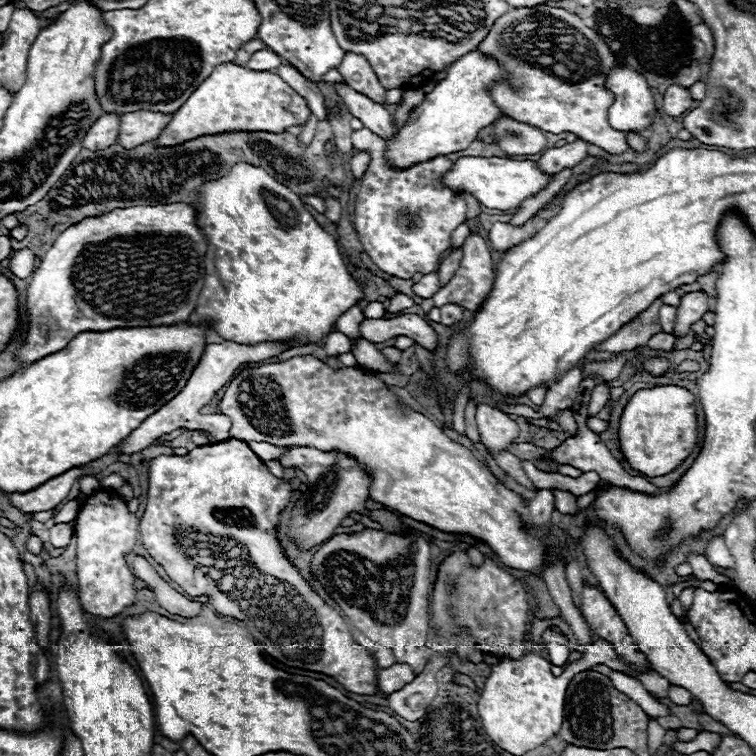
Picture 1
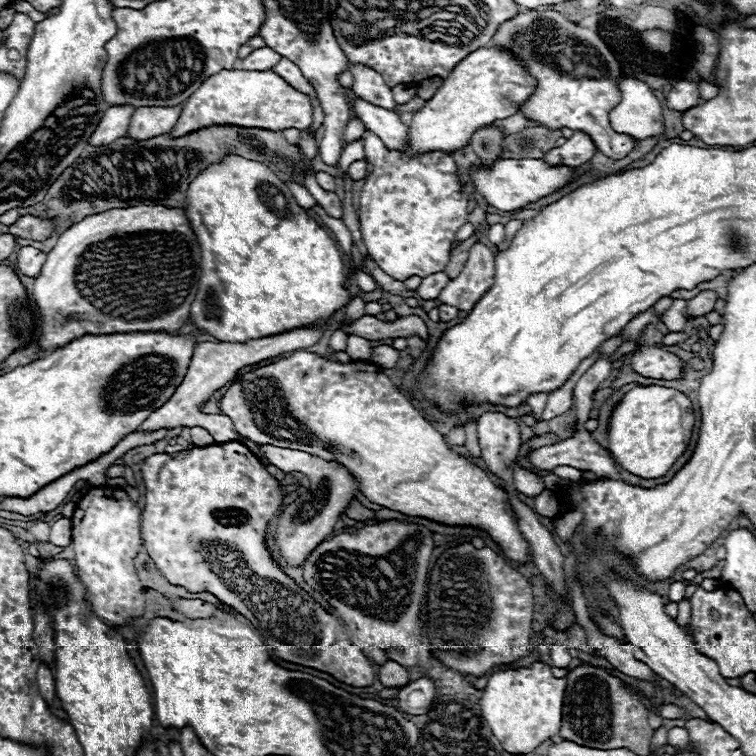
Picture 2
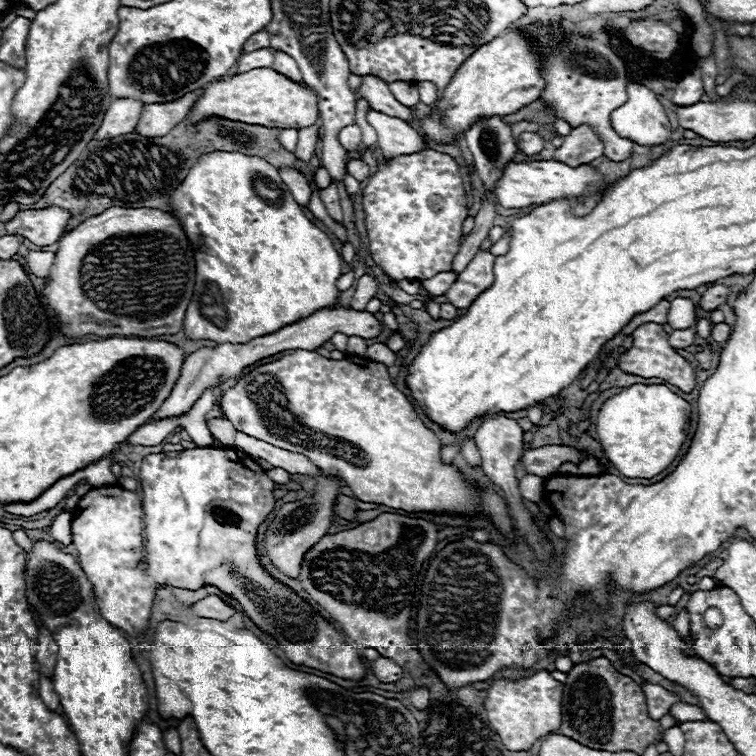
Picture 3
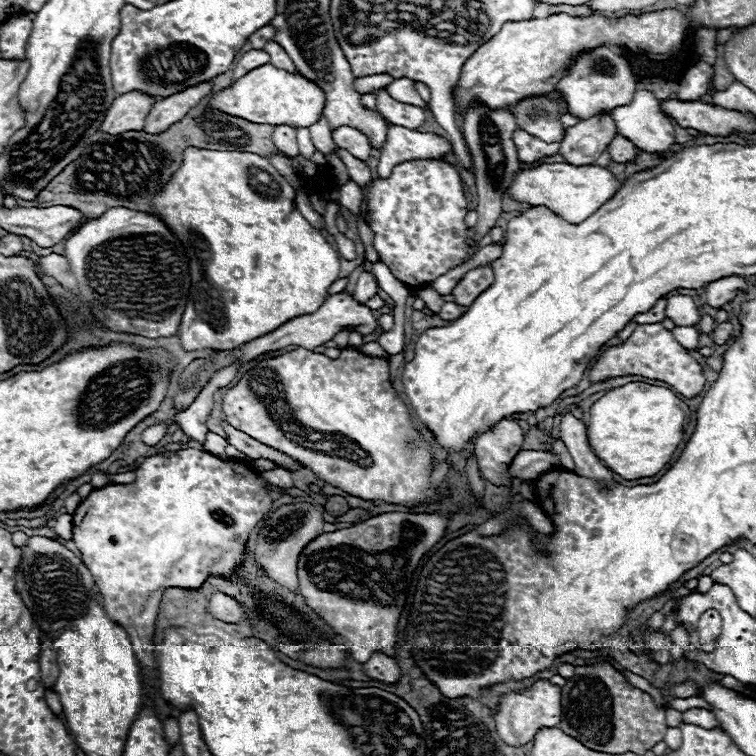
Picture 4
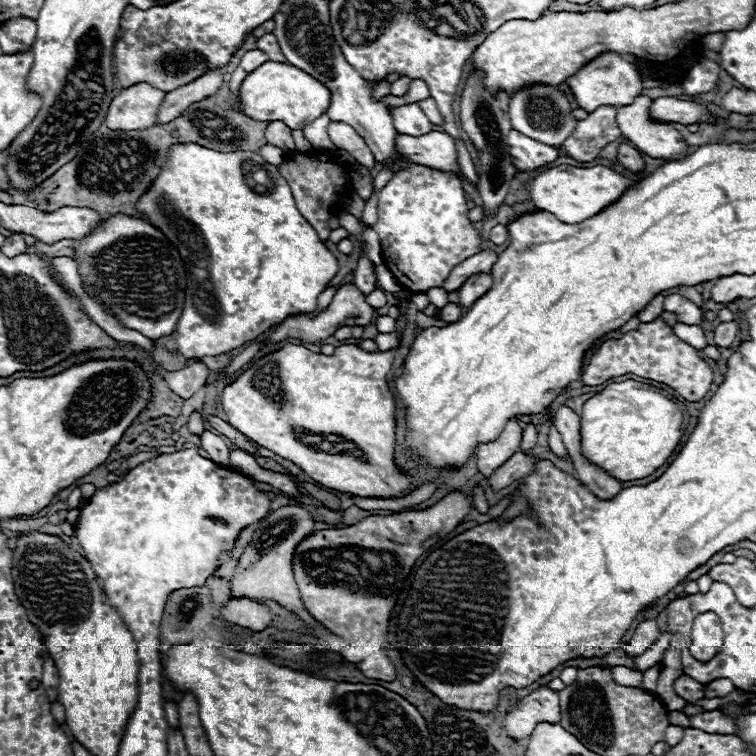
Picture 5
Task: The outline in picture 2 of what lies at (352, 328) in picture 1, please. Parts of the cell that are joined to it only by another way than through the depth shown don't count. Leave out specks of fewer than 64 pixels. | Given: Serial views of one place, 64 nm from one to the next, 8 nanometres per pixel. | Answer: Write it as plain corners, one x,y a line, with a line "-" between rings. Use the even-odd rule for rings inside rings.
354,296
350,300
350,304
348,304
348,308
346,308
344,318
360,318
360,316
364,316
364,306
366,306
366,302
360,296

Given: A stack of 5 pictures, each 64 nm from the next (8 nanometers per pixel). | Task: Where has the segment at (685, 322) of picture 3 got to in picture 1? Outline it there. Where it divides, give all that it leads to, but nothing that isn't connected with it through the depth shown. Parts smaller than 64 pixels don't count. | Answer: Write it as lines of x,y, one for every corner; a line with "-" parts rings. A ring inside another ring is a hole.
664,306
664,308
660,308
658,320
660,320
664,332
674,332
674,326
676,326
674,322
676,322
676,316
678,316
676,312
678,312
676,306

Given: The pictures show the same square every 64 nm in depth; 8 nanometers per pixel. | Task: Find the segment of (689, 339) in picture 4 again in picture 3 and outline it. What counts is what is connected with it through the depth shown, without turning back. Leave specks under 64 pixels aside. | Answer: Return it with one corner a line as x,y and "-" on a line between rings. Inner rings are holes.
686,328
686,330
674,330
670,334
670,344
676,346
676,348
688,348
694,344
694,338
696,338
696,332
692,328

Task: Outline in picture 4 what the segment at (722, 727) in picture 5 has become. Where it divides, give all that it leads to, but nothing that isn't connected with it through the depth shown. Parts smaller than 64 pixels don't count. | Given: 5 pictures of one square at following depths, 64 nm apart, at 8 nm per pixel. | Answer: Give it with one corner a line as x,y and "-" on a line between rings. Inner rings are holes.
704,708
686,710
686,712
684,712
684,722
686,722
686,724
702,726
702,728
706,728
706,730
720,728
720,722
716,720
716,716
714,716
710,710
704,710

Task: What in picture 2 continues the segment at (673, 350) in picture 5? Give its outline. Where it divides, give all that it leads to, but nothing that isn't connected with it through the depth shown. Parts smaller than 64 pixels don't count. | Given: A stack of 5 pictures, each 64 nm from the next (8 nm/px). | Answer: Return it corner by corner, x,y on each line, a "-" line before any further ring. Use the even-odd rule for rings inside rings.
652,324
646,326
640,336
640,344
630,358
630,368
644,378
682,378
686,362
682,362
676,354
668,352
662,338
664,334
660,330
656,330

